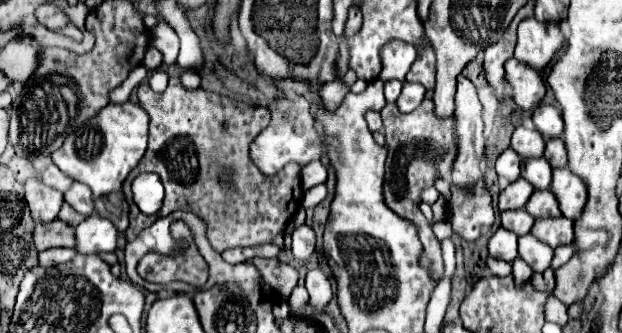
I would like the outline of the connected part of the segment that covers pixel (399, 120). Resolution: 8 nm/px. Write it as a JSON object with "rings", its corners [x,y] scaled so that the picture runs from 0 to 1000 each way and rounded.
{"rings":[[[682,300],[675,324],[659,342],[640,336],[637,312],[621,312],[611,336],[617,360],[617,408],[624,432],[624,474],[621,474],[621,523],[617,523],[617,607],[621,619],[637,637],[643,655],[662,667],[672,685],[672,715],[678,727],[678,769],[675,799],[691,811],[701,853],[714,829],[714,787],[707,727],[701,721],[695,679],[675,637],[675,571],[695,559],[701,529],[717,529],[727,511],[727,480],[733,474],[733,432],[727,420],[727,360],[720,372],[701,372],[701,348],[695,348],[695,300]]]}

